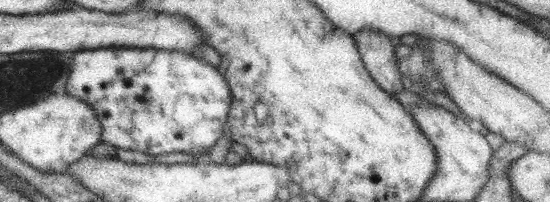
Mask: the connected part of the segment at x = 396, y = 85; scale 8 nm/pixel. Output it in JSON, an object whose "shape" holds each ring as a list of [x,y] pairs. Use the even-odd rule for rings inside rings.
{"shape":[[[360,30],[351,35],[358,54],[372,80],[388,95],[403,90],[401,74],[396,68],[395,38],[376,30]]]}

